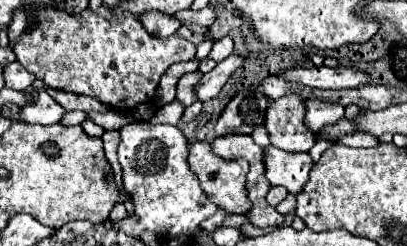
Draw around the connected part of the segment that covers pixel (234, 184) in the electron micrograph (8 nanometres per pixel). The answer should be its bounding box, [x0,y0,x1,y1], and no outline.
[189,141,251,217]

